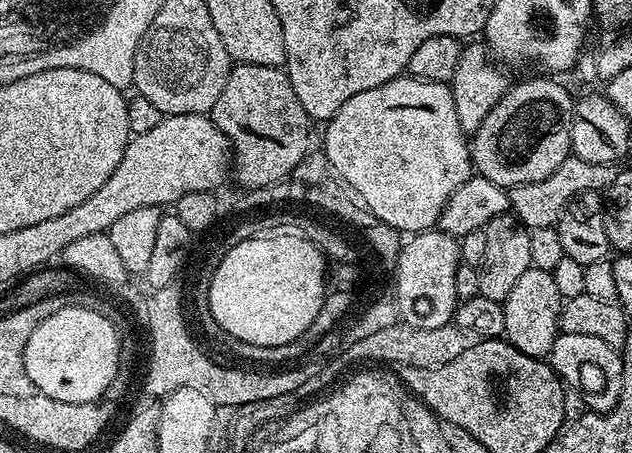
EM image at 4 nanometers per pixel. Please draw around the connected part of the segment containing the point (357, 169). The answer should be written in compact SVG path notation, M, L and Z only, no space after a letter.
M399 77L384 85L376 85L376 89L364 89L364 93L348 97L325 127L324 152L328 161L352 185L361 205L375 214L379 223L392 225L400 233L431 230L452 193L472 177L472 143L460 125L456 101L447 84Z

